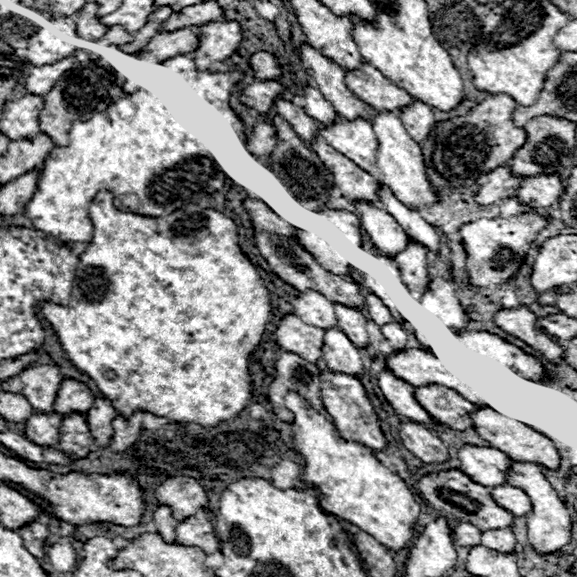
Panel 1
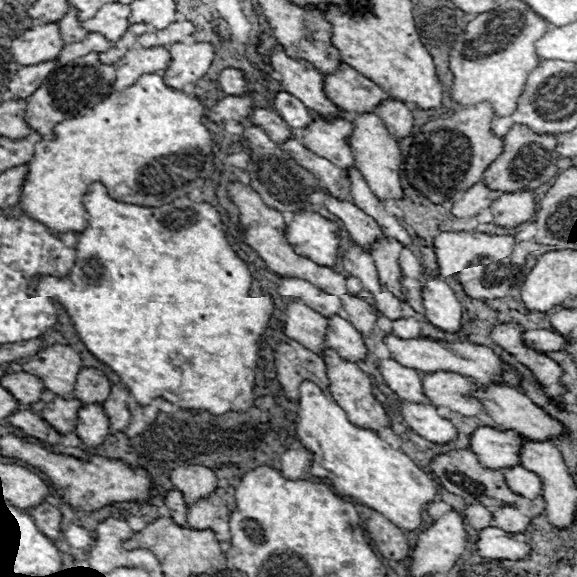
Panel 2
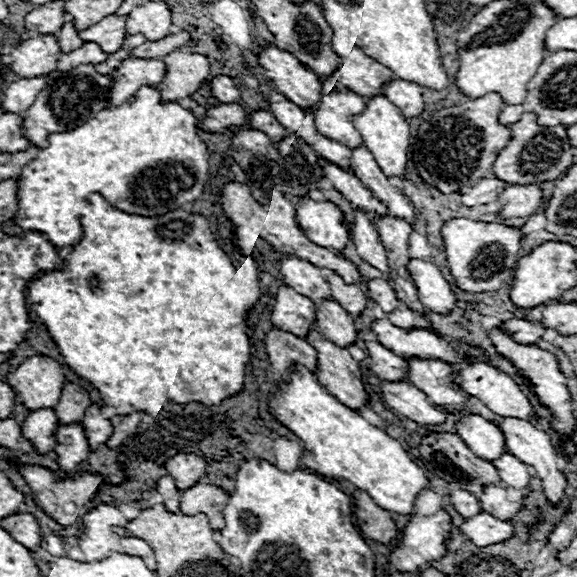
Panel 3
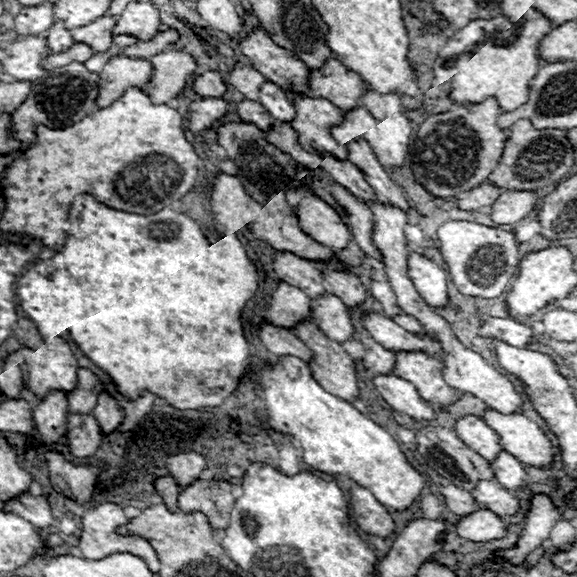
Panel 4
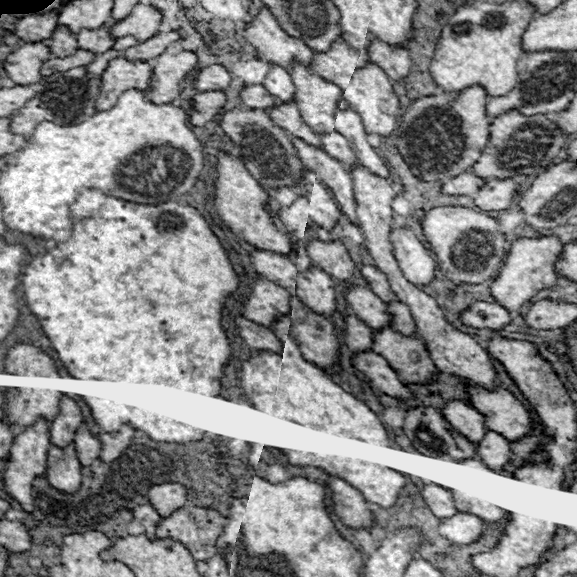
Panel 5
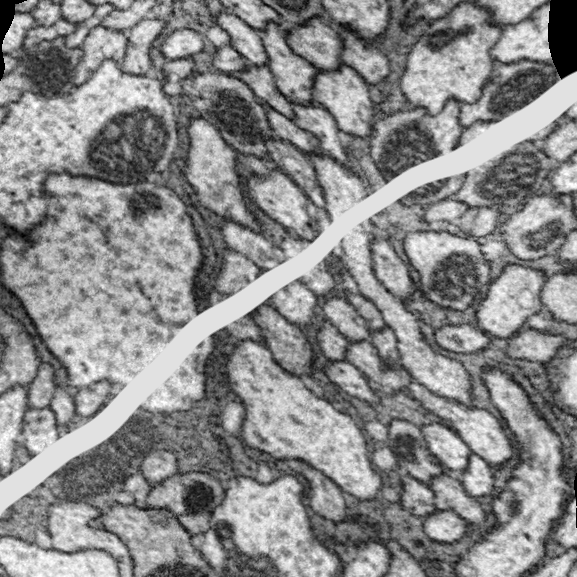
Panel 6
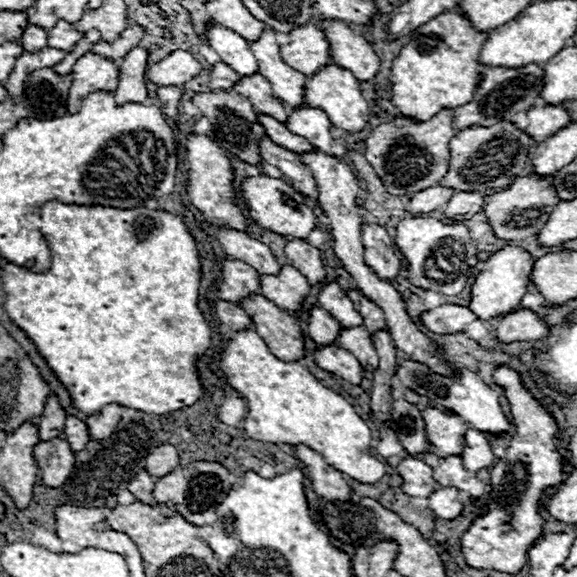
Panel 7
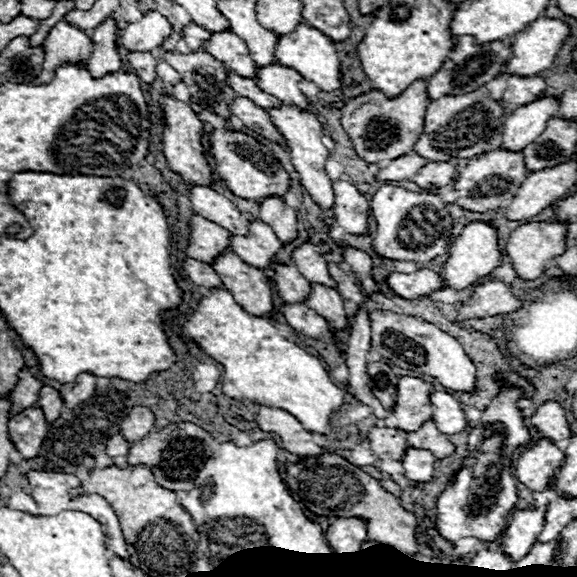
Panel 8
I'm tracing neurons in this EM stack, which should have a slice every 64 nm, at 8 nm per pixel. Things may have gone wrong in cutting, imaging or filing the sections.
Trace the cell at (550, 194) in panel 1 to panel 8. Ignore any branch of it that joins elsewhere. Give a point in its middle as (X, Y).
(434, 175)

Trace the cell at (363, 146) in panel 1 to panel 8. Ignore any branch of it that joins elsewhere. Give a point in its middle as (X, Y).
(240, 10)

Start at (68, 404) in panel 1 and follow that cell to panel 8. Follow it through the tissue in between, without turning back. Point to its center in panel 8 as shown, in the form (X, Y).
(25, 395)

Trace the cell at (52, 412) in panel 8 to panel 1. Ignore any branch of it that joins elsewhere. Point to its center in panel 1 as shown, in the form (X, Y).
(100, 418)

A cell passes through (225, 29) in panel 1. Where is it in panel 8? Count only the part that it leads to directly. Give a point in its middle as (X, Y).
(105, 60)

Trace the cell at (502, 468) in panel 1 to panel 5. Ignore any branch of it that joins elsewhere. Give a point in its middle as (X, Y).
(464, 419)

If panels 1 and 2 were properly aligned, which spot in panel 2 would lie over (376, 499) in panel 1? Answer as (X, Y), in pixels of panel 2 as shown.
(393, 486)

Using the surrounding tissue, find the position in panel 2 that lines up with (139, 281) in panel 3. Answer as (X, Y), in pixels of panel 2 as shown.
(136, 272)

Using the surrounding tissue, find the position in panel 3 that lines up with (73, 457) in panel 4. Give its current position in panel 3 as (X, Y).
(56, 475)

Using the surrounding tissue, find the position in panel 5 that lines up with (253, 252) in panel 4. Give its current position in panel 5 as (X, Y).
(242, 256)

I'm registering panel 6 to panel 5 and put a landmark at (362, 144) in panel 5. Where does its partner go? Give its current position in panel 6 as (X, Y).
(341, 154)

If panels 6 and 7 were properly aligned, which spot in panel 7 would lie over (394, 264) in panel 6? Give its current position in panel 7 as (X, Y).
(392, 254)

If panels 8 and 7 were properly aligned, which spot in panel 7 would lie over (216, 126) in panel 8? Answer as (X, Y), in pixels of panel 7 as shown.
(236, 159)

